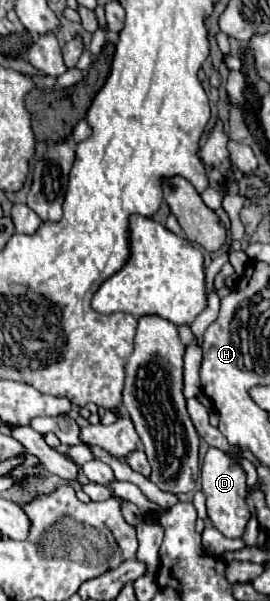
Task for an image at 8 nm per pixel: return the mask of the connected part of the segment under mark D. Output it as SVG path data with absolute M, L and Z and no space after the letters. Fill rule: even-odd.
M209 448L201 466L201 484L203 494L207 496L207 516L211 524L227 538L241 538L251 518L251 512L245 504L245 472L237 464L237 460L229 458L217 448Z

